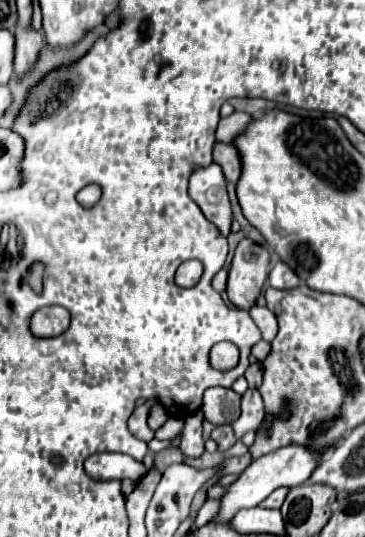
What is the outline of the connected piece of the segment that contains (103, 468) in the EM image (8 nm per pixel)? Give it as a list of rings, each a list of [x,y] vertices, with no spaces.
[[[95,453],[85,461],[85,471],[93,479],[123,479],[143,477],[149,469],[143,461],[137,461],[123,453]]]

